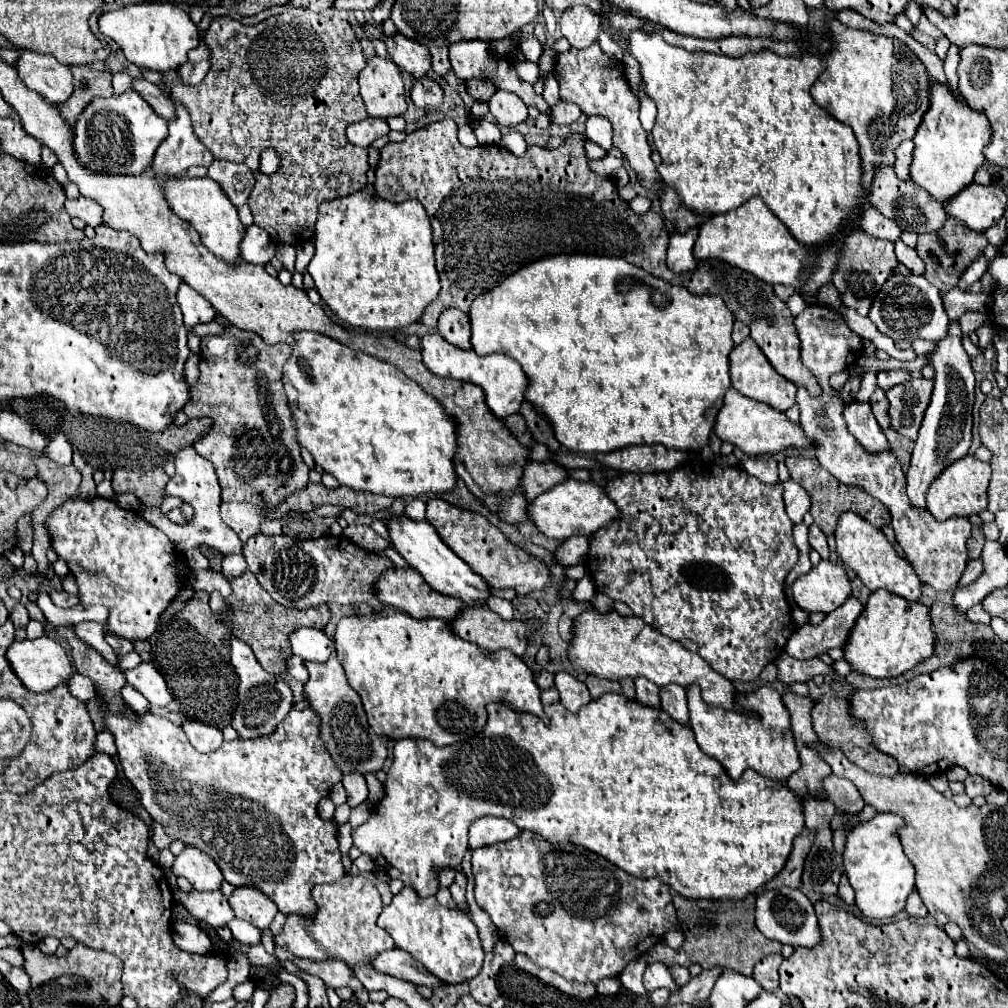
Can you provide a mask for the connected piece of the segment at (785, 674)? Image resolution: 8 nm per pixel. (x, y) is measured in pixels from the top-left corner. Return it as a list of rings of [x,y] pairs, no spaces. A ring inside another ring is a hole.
[[[785,653],[775,661],[779,667],[779,681],[783,683],[793,683],[793,681],[809,681],[815,675],[825,675],[835,679],[835,671],[829,666],[825,665],[819,657],[813,659],[793,659],[793,657],[785,657]]]

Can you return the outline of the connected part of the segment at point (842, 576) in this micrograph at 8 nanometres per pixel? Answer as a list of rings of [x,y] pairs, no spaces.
[[[821,561],[793,583],[793,599],[805,611],[835,611],[851,595],[847,571],[833,561]]]

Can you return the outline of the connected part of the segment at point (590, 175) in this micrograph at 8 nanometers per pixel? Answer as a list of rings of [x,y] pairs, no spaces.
[[[443,119],[443,121],[435,121],[431,123],[429,127],[425,129],[417,129],[417,131],[411,131],[407,133],[405,141],[401,143],[387,143],[383,149],[381,149],[381,159],[379,159],[379,165],[375,169],[375,191],[379,193],[379,197],[387,199],[387,201],[393,201],[393,203],[401,203],[405,199],[415,199],[425,207],[429,219],[431,219],[431,227],[433,227],[433,245],[435,245],[435,259],[437,259],[437,271],[439,271],[439,277],[441,277],[441,291],[437,295],[437,299],[433,303],[429,303],[425,307],[425,313],[421,317],[421,323],[427,325],[427,327],[435,327],[437,325],[437,319],[439,315],[443,313],[443,309],[449,309],[449,307],[455,307],[463,313],[469,311],[471,303],[475,297],[479,297],[481,293],[489,291],[491,287],[495,287],[497,283],[501,283],[505,277],[509,277],[511,273],[515,273],[517,269],[521,269],[523,265],[527,263],[533,263],[541,257],[549,257],[549,255],[557,255],[557,253],[593,253],[593,255],[607,255],[607,257],[623,257],[625,261],[645,269],[647,273],[663,279],[663,281],[669,281],[669,283],[677,283],[675,279],[675,273],[667,267],[665,259],[667,259],[667,245],[669,245],[669,231],[665,227],[665,221],[661,215],[653,213],[653,211],[647,211],[645,215],[637,215],[631,211],[629,203],[619,199],[619,193],[617,193],[617,183],[611,181],[611,177],[603,177],[603,175],[597,175],[591,171],[589,167],[589,159],[585,155],[585,141],[587,137],[581,135],[581,133],[571,133],[565,137],[565,143],[557,149],[547,149],[547,147],[527,147],[525,155],[523,157],[515,157],[511,151],[507,149],[501,149],[497,145],[479,145],[479,147],[463,147],[459,141],[457,141],[457,125],[453,119]]]

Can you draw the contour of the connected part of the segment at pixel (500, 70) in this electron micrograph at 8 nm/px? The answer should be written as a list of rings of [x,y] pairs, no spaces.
[[[457,41],[453,45],[449,45],[449,61],[451,61],[451,69],[453,73],[467,81],[467,79],[487,79],[491,81],[497,89],[503,89],[503,91],[511,91],[515,95],[519,95],[523,99],[523,103],[529,103],[529,105],[535,105],[541,113],[547,111],[549,113],[549,107],[547,103],[543,101],[541,95],[535,95],[533,93],[533,87],[525,81],[521,81],[515,73],[515,67],[511,65],[511,61],[507,61],[505,57],[501,55],[495,55],[491,49],[489,49],[489,43],[487,41]]]

